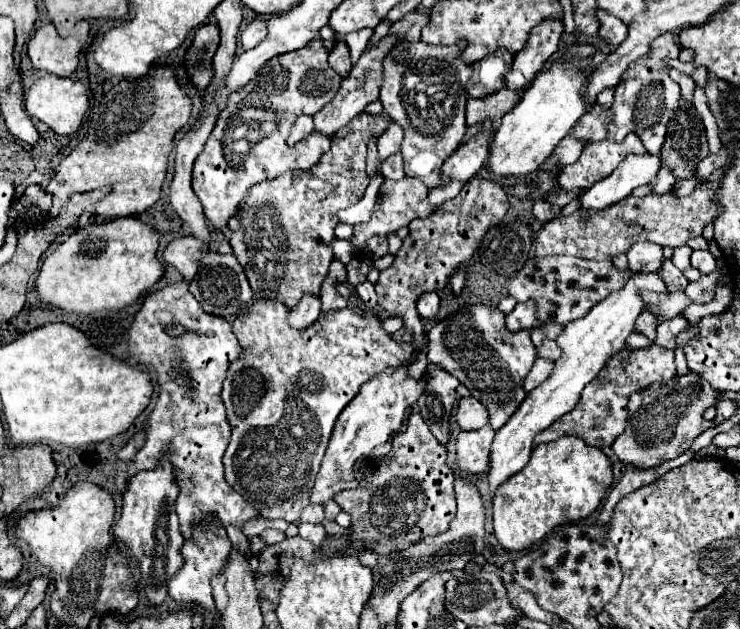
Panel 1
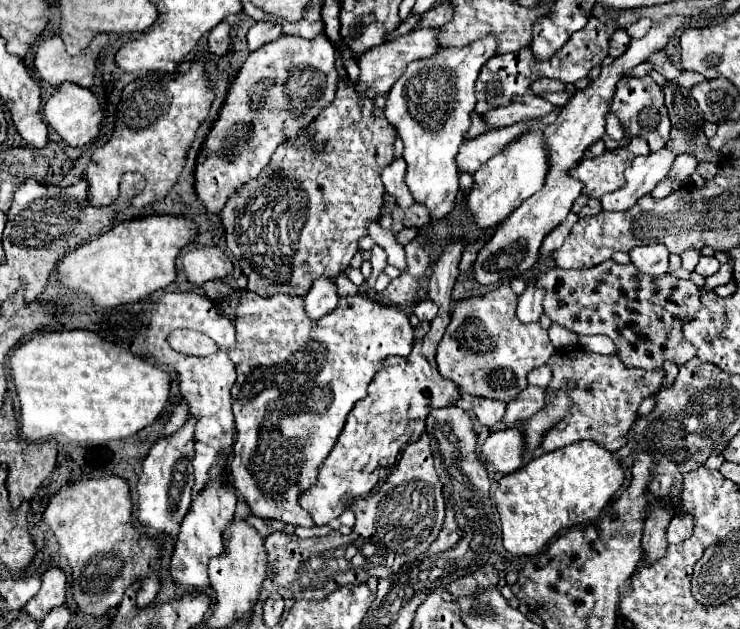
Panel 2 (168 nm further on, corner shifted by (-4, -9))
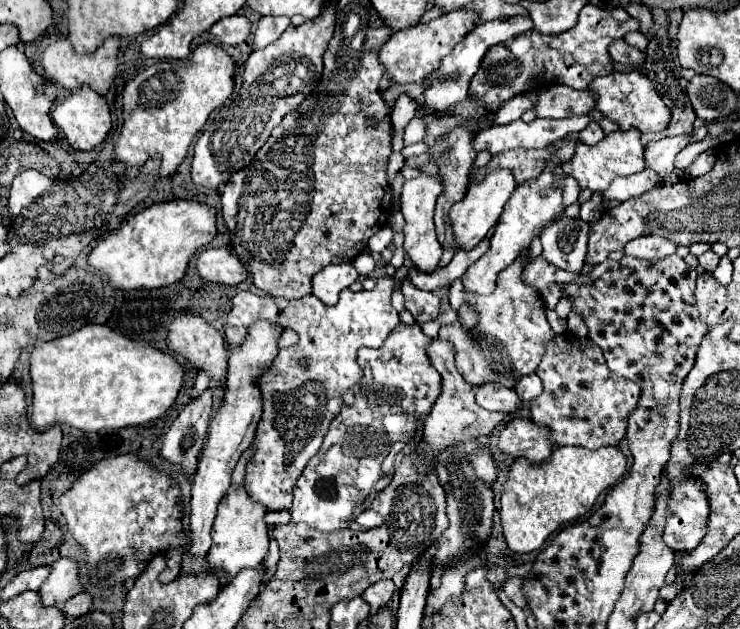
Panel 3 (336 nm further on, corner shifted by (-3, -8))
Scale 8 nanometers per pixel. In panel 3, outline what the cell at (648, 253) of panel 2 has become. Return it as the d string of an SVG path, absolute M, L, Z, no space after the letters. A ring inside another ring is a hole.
M639 236L625 246L627 256L635 256L643 260L659 260L673 254L675 250L677 244L665 236Z

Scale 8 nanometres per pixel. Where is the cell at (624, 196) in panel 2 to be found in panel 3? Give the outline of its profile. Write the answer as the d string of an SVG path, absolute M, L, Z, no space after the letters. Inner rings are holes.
M693 134L667 136L667 138L661 138L657 142L651 142L647 146L647 150L645 150L645 164L647 164L647 168L655 170L661 178L669 176L675 170L675 166L673 166L675 156L691 142L693 142Z

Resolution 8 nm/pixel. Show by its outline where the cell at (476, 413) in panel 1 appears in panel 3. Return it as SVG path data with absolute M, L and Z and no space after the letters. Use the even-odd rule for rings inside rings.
M483 384L477 390L477 404L491 412L515 412L521 406L521 398L513 388Z

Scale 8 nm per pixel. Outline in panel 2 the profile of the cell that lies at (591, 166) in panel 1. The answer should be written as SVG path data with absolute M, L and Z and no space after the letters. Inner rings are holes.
M636 137L628 147L604 151L594 159L582 159L582 163L572 169L572 177L584 183L582 193L600 199L604 193L616 191L624 185L624 169L628 167L628 163L632 163L634 157L648 153L648 143Z

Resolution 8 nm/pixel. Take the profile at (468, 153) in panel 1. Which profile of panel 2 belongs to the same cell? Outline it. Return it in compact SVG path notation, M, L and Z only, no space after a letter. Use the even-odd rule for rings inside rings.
M518 123L510 125L510 127L486 131L476 139L464 141L460 147L460 153L456 155L458 171L474 175L474 171L480 167L480 163L484 163L484 159L496 155L496 151L500 151L500 147L504 147L504 143L508 143L508 139L512 139L512 135L516 135L516 131L520 131Z

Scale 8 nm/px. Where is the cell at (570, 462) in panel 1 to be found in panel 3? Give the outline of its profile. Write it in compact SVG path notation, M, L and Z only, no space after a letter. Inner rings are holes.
M563 446L555 448L551 458L539 464L517 458L509 470L509 480L505 482L501 496L501 524L507 546L519 554L539 550L559 526L589 514L599 494L623 478L627 472L625 466L627 460L619 446L599 450Z

